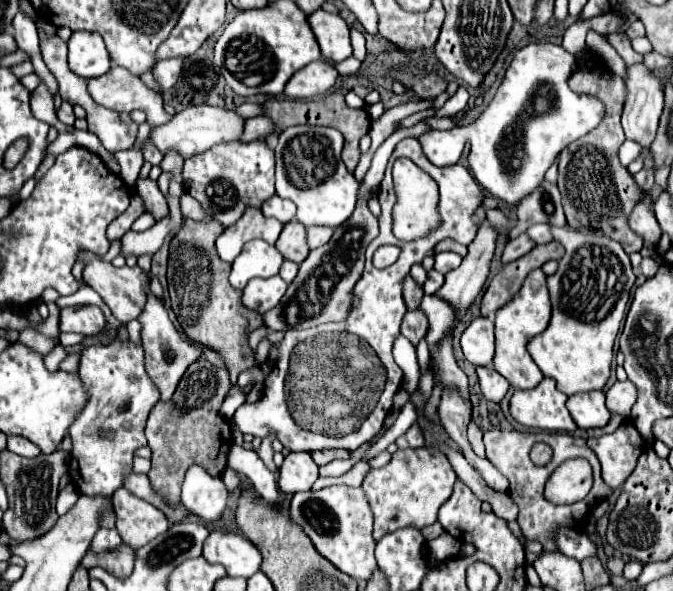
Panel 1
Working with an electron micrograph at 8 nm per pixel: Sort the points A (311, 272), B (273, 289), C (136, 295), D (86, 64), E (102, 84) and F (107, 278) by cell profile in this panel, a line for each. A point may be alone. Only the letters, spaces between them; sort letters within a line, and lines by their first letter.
A
B
C F
D
E

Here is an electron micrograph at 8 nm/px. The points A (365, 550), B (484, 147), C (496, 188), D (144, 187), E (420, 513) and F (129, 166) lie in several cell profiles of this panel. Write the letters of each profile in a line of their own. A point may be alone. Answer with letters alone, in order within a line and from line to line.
A
B C
D
E
F

